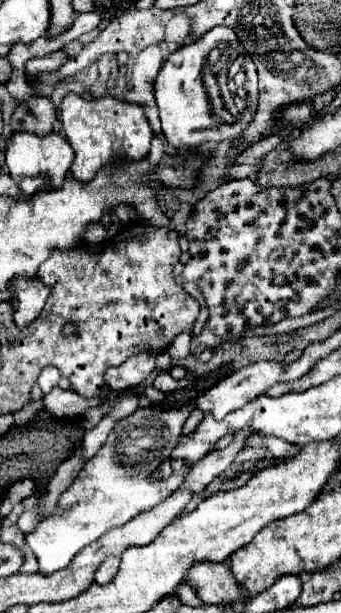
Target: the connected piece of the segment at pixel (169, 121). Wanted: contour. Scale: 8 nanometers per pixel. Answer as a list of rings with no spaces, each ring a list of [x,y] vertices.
[[[214,26],[196,42],[168,56],[154,80],[162,132],[174,148],[238,140],[258,108],[258,74],[252,58],[226,26]]]

